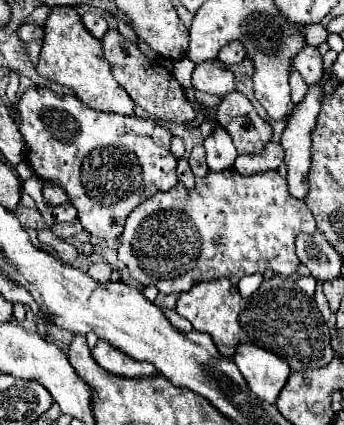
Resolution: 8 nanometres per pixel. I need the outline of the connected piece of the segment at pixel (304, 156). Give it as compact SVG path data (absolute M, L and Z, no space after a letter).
M323 80L319 82L319 86L309 86L307 94L303 96L303 100L295 106L293 114L289 116L287 120L287 126L281 134L281 146L285 150L285 164L287 164L287 182L289 182L289 194L303 200L307 196L307 172L309 172L309 166L311 166L311 132L315 128L315 122L317 122L317 116L319 116L319 110L321 110L321 102L323 102Z

